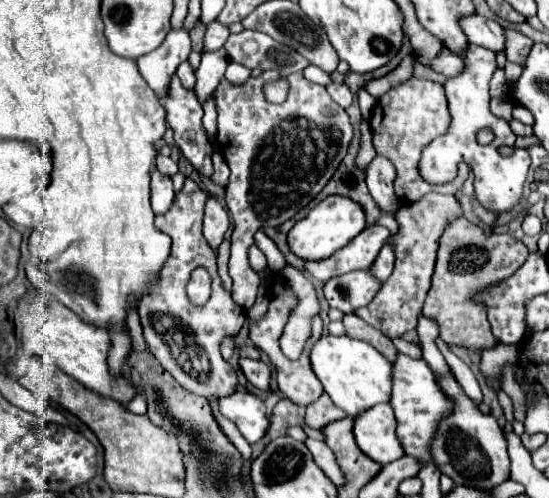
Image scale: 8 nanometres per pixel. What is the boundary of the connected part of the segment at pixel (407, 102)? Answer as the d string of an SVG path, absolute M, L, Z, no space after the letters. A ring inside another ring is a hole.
M408 79L402 85L390 89L384 93L370 115L370 129L372 129L372 143L378 155L386 157L392 161L396 167L396 179L394 179L394 191L396 197L410 205L414 201L420 201L426 193L438 191L448 195L452 189L450 187L434 187L422 177L418 177L418 161L420 153L430 143L434 137L446 133L450 123L450 113L448 113L448 103L444 95L444 87L434 81L424 81L424 79Z

